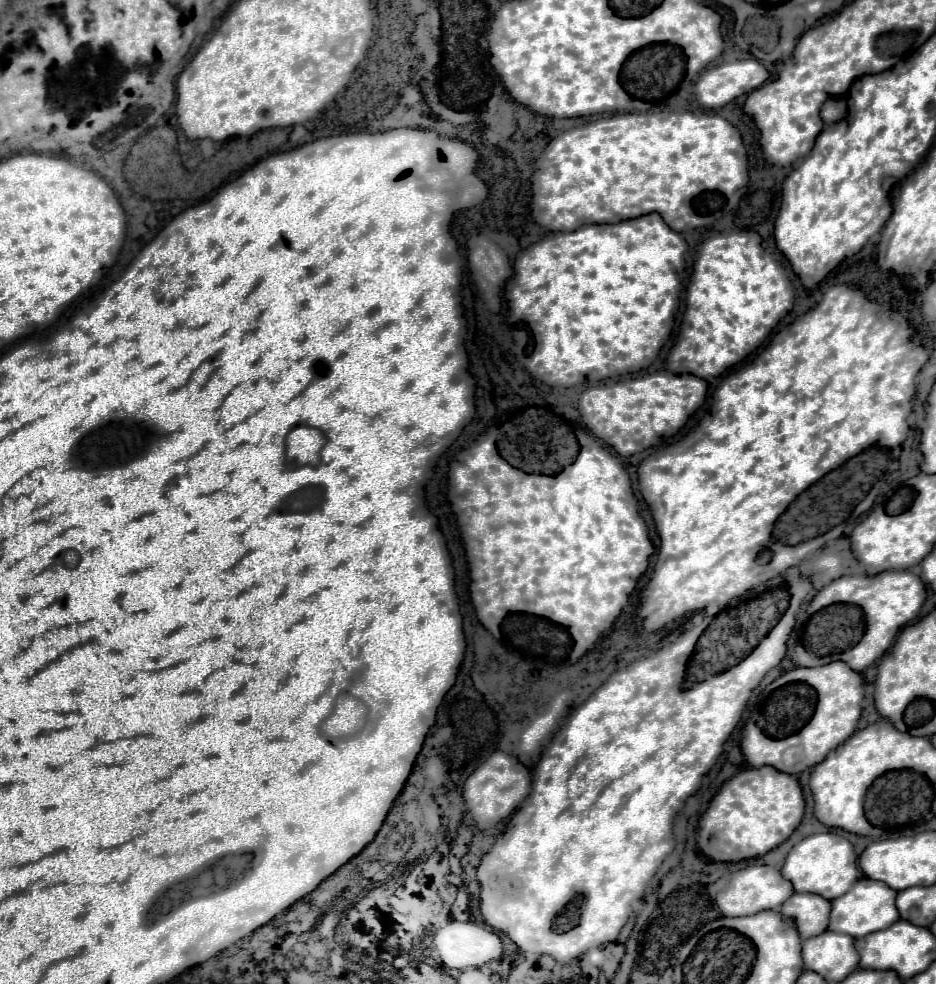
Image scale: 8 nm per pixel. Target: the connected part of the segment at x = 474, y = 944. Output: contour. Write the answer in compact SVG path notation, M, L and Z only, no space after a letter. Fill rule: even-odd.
M450 920L444 928L436 930L432 936L432 950L440 956L440 964L448 968L468 968L468 966L482 966L486 962L498 960L504 952L504 944L496 932L490 928L480 926L476 922L456 922Z

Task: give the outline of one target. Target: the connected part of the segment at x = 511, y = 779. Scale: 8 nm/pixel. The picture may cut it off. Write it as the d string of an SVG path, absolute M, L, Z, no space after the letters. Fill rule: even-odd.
M492 752L484 764L480 764L464 784L464 800L466 808L474 818L476 826L488 822L500 822L508 818L530 794L530 772L528 768L516 758L506 752Z

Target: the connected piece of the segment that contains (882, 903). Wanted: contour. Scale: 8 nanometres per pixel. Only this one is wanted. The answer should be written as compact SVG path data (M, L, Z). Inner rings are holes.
M860 878L850 892L836 898L832 902L832 914L830 914L830 926L832 932L850 934L852 938L862 938L870 932L878 932L882 928L888 928L896 920L900 920L898 908L896 908L896 890L892 890L888 884L882 884L880 880Z

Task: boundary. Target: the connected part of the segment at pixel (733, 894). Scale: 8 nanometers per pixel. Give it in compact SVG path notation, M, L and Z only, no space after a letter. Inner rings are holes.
M748 866L730 876L730 884L716 896L718 908L724 916L752 916L760 910L778 910L790 896L794 888L790 880L782 878L780 870L774 866Z

